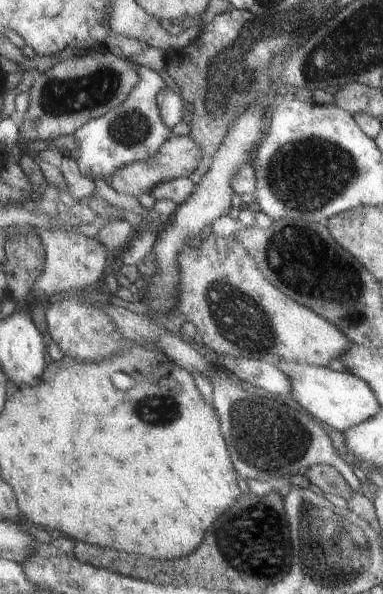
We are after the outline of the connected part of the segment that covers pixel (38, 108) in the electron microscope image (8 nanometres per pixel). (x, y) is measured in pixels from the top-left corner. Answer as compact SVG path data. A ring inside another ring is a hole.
M93 51L77 57L73 55L71 59L57 63L55 67L33 79L29 87L31 107L27 111L27 117L23 117L25 125L21 127L21 137L45 143L45 139L71 135L89 121L97 121L123 105L139 81L141 77L137 65L127 59L115 57L113 53Z

